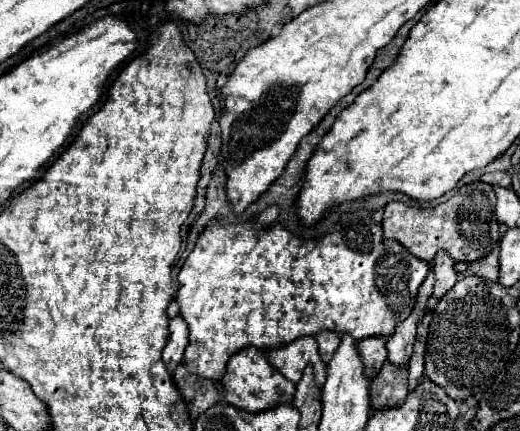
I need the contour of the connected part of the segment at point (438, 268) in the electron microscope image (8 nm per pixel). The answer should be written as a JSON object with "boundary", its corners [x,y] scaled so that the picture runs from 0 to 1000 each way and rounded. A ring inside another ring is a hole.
{"boundary":[[[844,585],[844,594],[837,594],[833,603],[833,631],[837,631],[837,668],[829,682],[829,696],[821,705],[821,724],[833,724],[840,715],[840,701],[879,659],[879,650],[887,645],[875,631],[875,613],[867,613],[867,603],[860,603],[860,594],[852,594],[852,585]]]}

